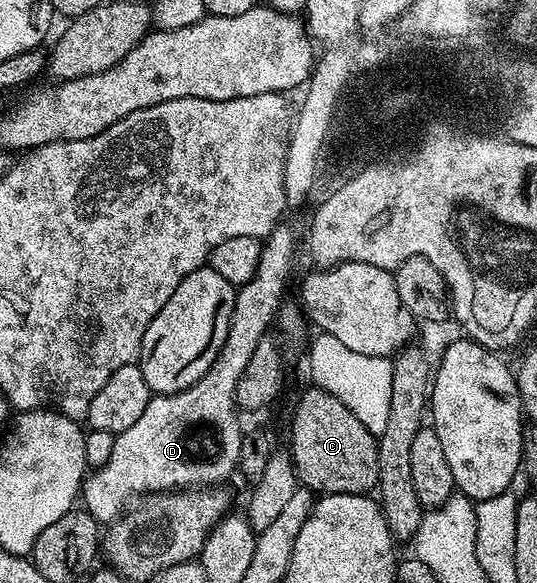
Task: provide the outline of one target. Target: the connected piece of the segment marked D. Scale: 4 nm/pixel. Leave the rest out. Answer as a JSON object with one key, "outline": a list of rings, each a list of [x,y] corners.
{"outline":[[[279,224],[264,239],[259,268],[255,276],[247,284],[236,287],[235,304],[231,308],[231,320],[227,340],[217,359],[211,364],[209,371],[191,388],[174,394],[159,394],[150,397],[147,408],[143,408],[143,416],[127,428],[127,432],[116,435],[115,448],[111,452],[111,460],[107,464],[96,467],[83,483],[83,506],[98,524],[116,522],[134,500],[150,494],[162,492],[180,492],[190,488],[213,488],[224,478],[229,478],[238,469],[240,460],[240,442],[243,435],[241,422],[237,419],[237,385],[245,375],[247,364],[251,360],[251,352],[270,333],[275,317],[285,295],[285,281],[293,270],[293,257],[297,254],[297,234],[286,224]]]}

